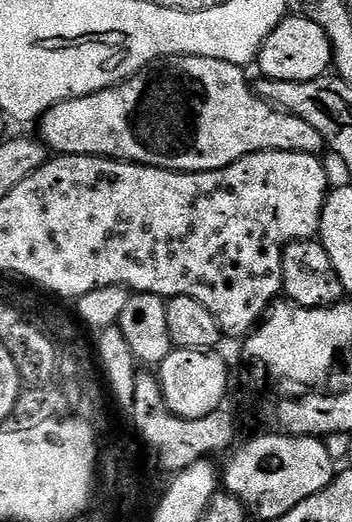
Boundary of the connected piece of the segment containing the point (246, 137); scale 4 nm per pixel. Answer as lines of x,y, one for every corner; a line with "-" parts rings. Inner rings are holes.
167,56
137,72
131,78
112,84
110,88
99,90
95,94
87,94
83,98
71,98
51,106
39,121
41,133
39,139
50,153
62,156
108,156
111,160
128,160
131,164
146,164
152,168
166,168
172,172
210,172
231,166
243,157
256,152
302,152
303,154
321,154
326,151
325,139
315,130
315,126
303,122
303,118
295,118
289,113
273,107
268,100
261,99
256,91
245,81
246,69
240,64
223,62
215,58
202,56

